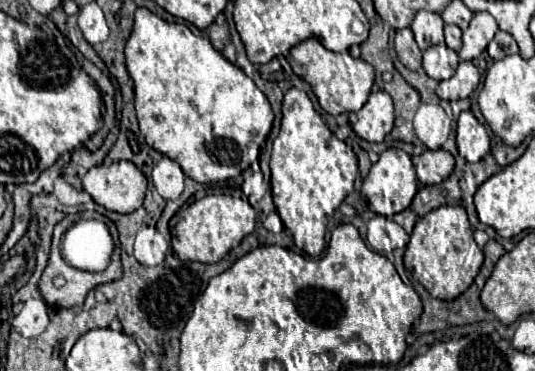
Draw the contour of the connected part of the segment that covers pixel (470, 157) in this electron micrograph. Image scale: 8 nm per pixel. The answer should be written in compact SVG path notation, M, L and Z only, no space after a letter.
M461 111L457 119L457 147L459 155L471 163L481 161L489 153L491 139L471 111Z

